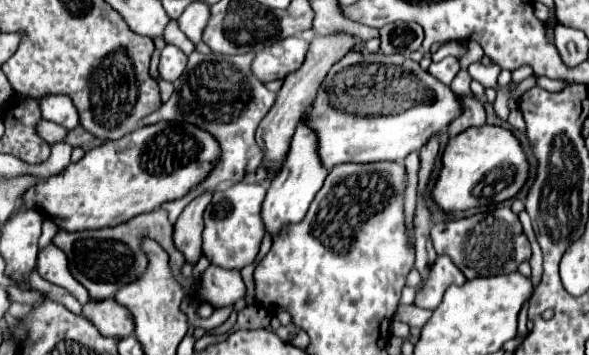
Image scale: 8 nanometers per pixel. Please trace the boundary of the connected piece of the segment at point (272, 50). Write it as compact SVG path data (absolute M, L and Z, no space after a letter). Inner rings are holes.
M286 37L278 43L266 47L254 59L254 73L264 83L274 79L284 79L286 75L298 71L306 59L308 43L302 37Z

